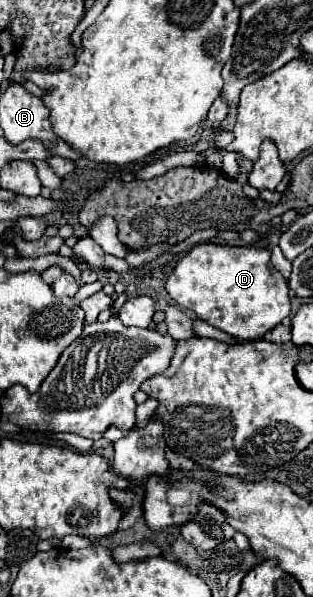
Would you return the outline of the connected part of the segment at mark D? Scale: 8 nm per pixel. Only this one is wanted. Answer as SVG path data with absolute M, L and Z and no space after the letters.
M200 243L192 247L176 265L172 275L166 281L166 291L174 299L176 305L182 309L194 311L200 319L226 331L228 335L240 341L256 341L270 329L274 329L282 319L290 315L290 297L288 297L288 283L270 263L268 249L256 247L228 247L228 245L214 245L214 243Z

